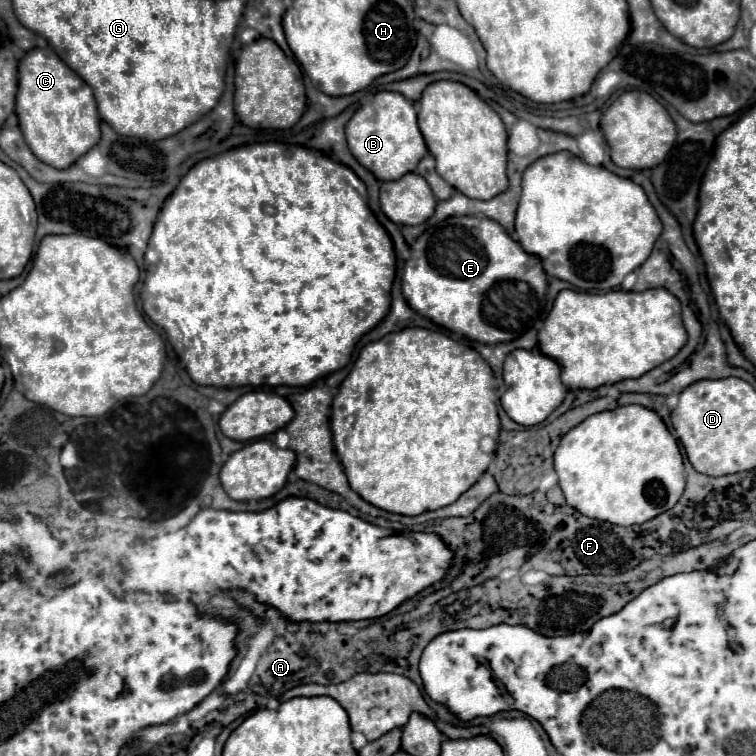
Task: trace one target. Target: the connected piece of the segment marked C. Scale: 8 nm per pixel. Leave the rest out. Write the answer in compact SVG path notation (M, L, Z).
M50 47L32 49L22 57L18 67L16 115L32 153L56 169L70 167L100 141L100 117L92 89Z

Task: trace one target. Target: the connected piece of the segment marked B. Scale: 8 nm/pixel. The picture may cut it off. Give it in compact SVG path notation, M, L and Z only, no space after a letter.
M380 91L374 95L372 103L360 107L346 123L346 139L350 153L358 159L358 163L372 171L380 181L394 181L412 173L418 161L428 153L424 137L418 129L412 101L394 91Z

